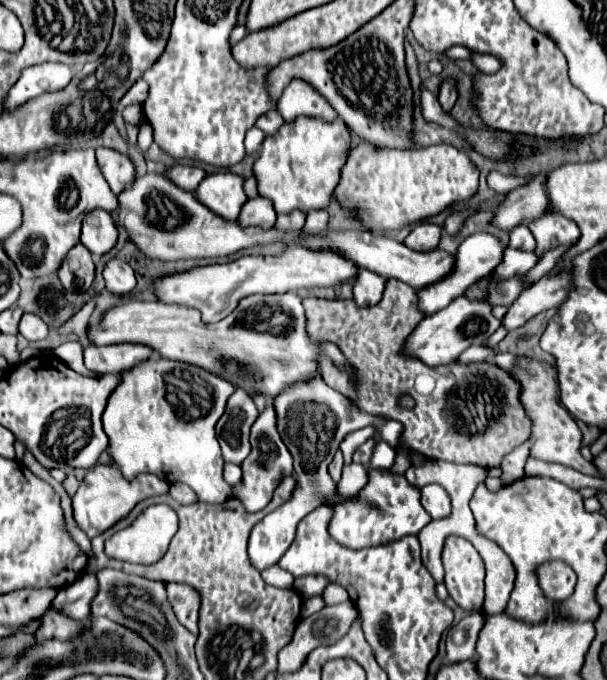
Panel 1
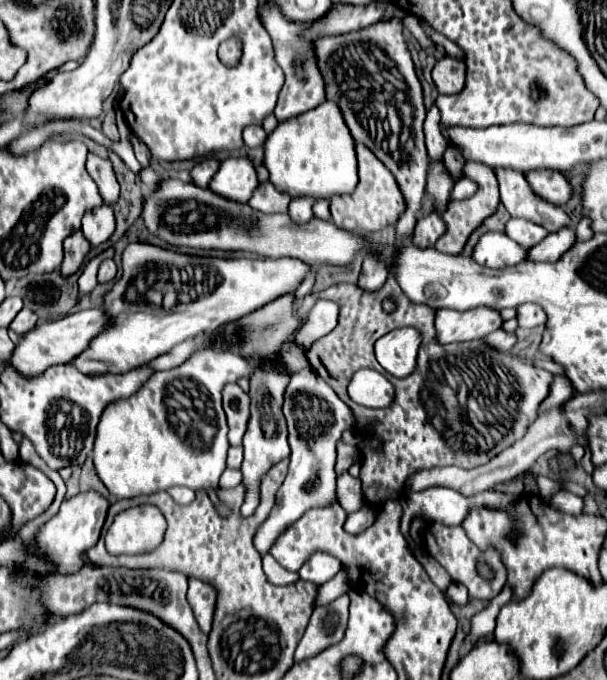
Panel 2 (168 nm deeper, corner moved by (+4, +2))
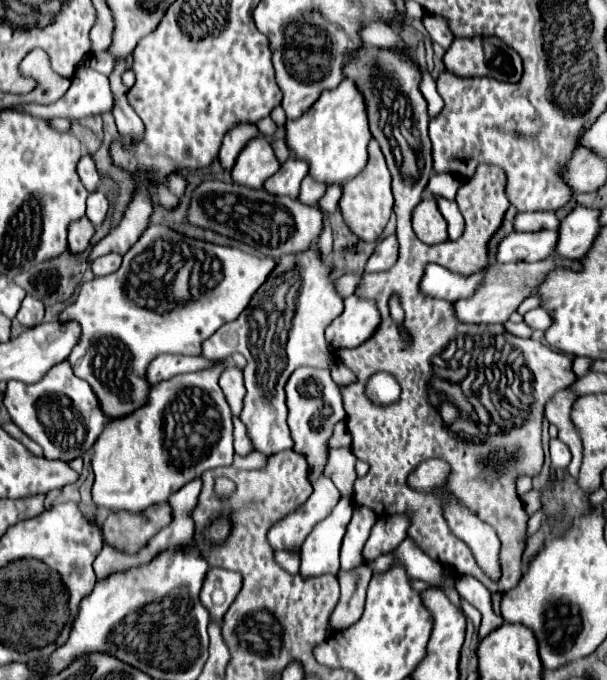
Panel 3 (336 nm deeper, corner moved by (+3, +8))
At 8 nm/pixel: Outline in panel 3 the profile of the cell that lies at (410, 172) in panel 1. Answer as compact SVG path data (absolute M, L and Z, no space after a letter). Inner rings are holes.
M372 140L368 144L368 154L370 160L366 164L366 168L352 180L342 184L342 198L338 202L340 212L344 216L344 222L348 224L348 228L364 242L376 242L386 226L386 222L390 220L392 214L392 206L394 206L394 196L390 190L390 172L384 164L384 156L378 150L378 142Z

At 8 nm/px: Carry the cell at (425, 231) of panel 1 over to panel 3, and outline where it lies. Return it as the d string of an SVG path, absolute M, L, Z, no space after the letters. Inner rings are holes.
M424 198L412 214L412 226L416 236L426 244L440 244L448 240L446 220L440 214L436 202L432 198Z

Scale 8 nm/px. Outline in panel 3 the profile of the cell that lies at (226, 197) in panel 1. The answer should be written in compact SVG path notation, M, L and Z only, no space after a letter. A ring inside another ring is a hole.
M256 136L238 154L230 174L236 184L244 184L248 188L262 188L264 180L268 180L278 170L280 164L272 152L272 146L266 142L266 138Z

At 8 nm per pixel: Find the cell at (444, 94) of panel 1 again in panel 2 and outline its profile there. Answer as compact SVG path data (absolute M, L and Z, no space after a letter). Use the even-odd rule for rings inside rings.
M443 56L431 76L435 86L439 88L441 94L457 94L465 86L465 60L463 58L453 58L453 56Z

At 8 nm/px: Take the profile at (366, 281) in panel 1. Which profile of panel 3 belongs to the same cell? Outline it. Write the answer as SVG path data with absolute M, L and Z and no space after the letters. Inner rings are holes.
M392 234L376 246L374 254L366 264L366 272L386 272L388 268L394 266L396 258L398 258L398 242L396 242L396 236Z

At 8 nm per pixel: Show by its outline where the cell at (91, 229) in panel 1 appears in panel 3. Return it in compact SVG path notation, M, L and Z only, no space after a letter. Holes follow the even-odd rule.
M102 190L94 192L88 196L88 202L86 202L86 216L88 220L98 226L106 220L106 214L108 214L108 200L106 200L106 194Z

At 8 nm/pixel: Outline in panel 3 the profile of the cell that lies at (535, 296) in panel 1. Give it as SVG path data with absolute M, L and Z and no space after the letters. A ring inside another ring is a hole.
M534 308L534 310L530 310L530 312L526 312L524 314L524 322L530 326L530 328L538 328L538 330L546 330L548 326L550 326L550 316L548 316L548 312L544 310L544 308Z

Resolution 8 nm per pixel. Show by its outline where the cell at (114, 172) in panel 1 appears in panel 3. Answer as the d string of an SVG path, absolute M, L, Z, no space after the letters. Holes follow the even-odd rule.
M84 154L80 158L80 162L78 162L78 174L80 174L82 184L88 188L88 192L96 192L96 188L100 184L100 174L98 174L96 162L92 160L90 154Z

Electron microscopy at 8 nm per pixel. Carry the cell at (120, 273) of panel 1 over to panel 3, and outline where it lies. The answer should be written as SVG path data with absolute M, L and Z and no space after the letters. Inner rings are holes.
M106 254L106 256L100 256L92 262L92 272L96 276L106 276L106 274L112 274L114 270L120 268L120 262L122 262L122 256L120 254Z

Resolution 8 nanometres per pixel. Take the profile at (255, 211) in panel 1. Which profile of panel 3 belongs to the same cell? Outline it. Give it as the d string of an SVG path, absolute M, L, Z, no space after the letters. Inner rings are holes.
M288 158L280 172L276 172L272 178L264 182L264 190L272 192L274 196L292 196L298 198L300 182L308 174L308 164L296 158Z

